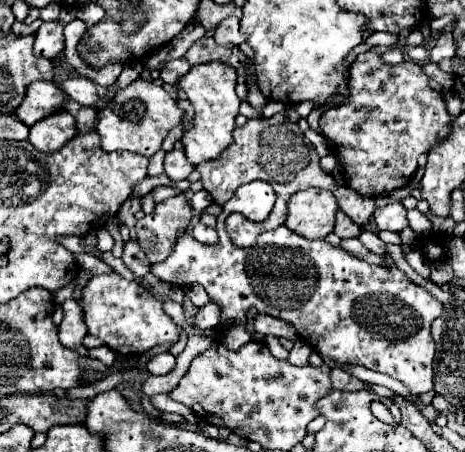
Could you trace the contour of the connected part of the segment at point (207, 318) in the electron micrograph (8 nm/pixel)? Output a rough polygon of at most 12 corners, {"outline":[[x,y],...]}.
{"outline":[[208,302],[198,310],[194,326],[216,328],[222,308]]}

